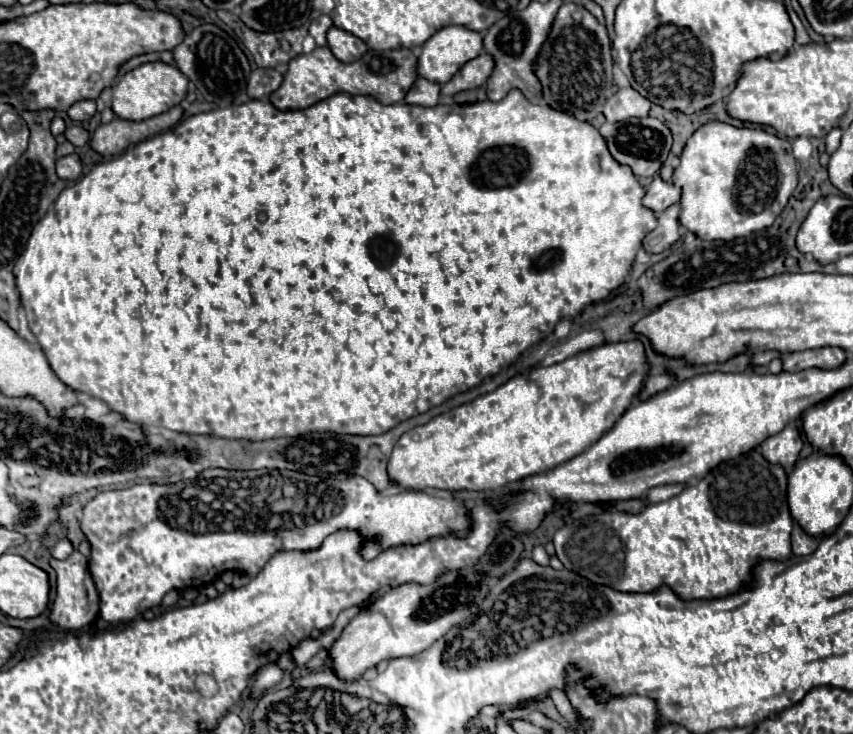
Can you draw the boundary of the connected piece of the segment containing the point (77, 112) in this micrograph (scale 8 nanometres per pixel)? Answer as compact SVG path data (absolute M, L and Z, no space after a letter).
M78 101L68 109L68 117L72 121L86 121L96 113L96 103L94 101Z

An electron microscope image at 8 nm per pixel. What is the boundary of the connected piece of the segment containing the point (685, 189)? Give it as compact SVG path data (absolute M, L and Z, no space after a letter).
M710 121L702 125L688 139L672 181L674 185L682 187L680 223L702 239L726 239L728 241L728 239L746 237L754 231L770 227L774 219L786 207L792 191L796 189L798 173L796 173L796 161L792 157L792 147L786 139L770 135L762 129L748 129L748 127L738 129L728 123Z

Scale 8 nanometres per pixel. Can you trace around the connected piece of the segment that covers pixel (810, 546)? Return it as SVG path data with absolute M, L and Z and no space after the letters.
M794 523L794 529L792 529L792 553L802 557L806 553L814 553L814 549L818 547L818 537L812 537L808 533L804 533L804 529Z

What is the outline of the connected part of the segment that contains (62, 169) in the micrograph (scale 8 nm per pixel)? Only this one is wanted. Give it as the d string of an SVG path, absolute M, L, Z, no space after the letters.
M76 153L56 159L56 175L60 179L76 181L80 177L80 173L82 173L82 165L80 165L80 159L78 159Z

